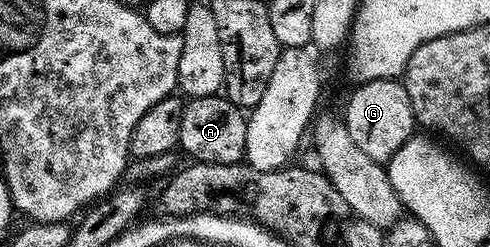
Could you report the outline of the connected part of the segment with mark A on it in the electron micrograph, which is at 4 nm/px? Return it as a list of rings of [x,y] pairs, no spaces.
[[[222,93],[200,98],[187,98],[181,112],[181,130],[178,149],[188,154],[188,159],[209,164],[237,164],[244,161],[246,126],[248,115],[240,107],[234,106]]]

